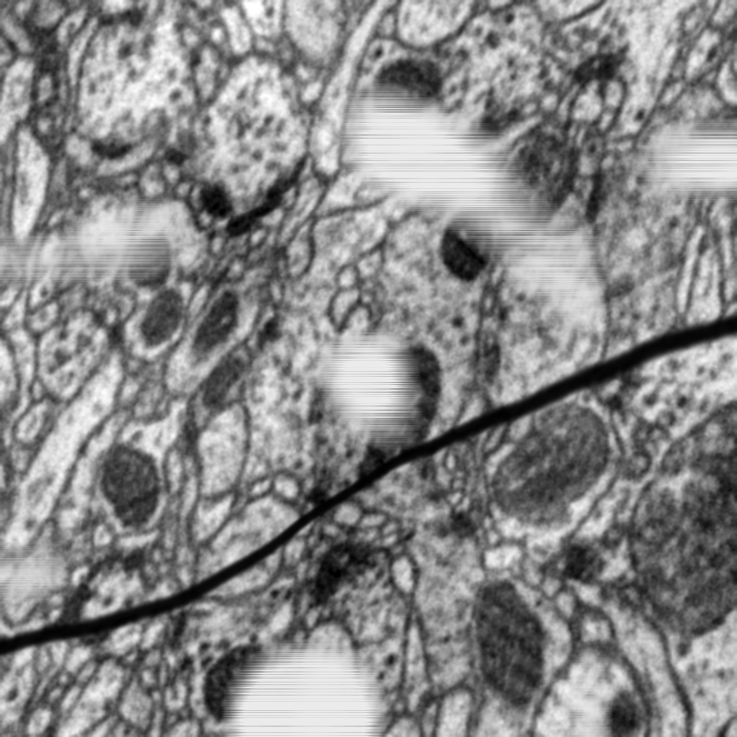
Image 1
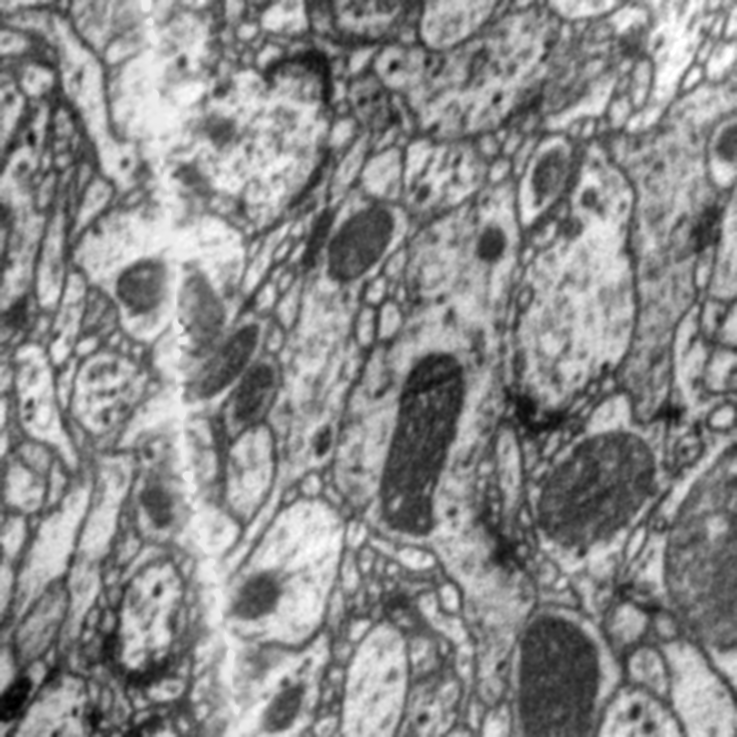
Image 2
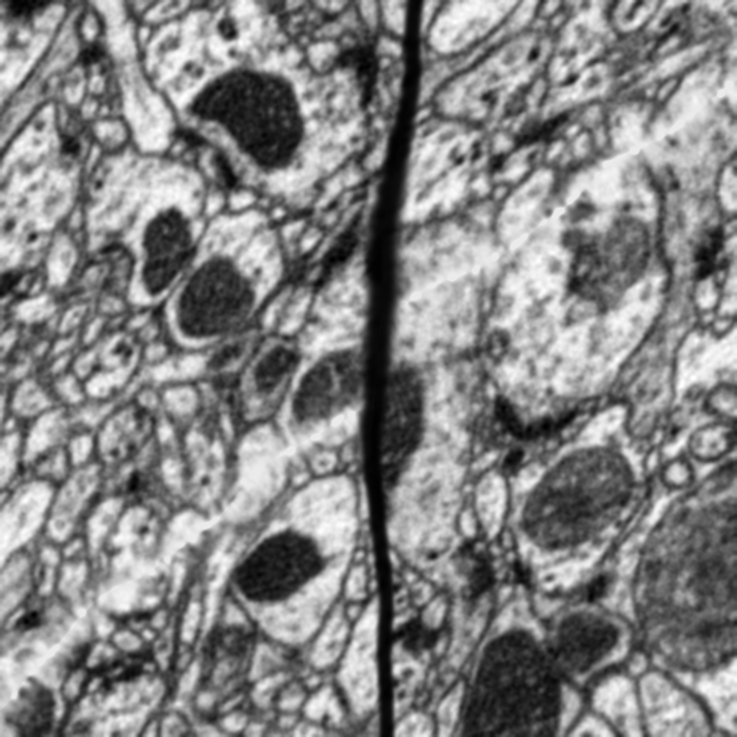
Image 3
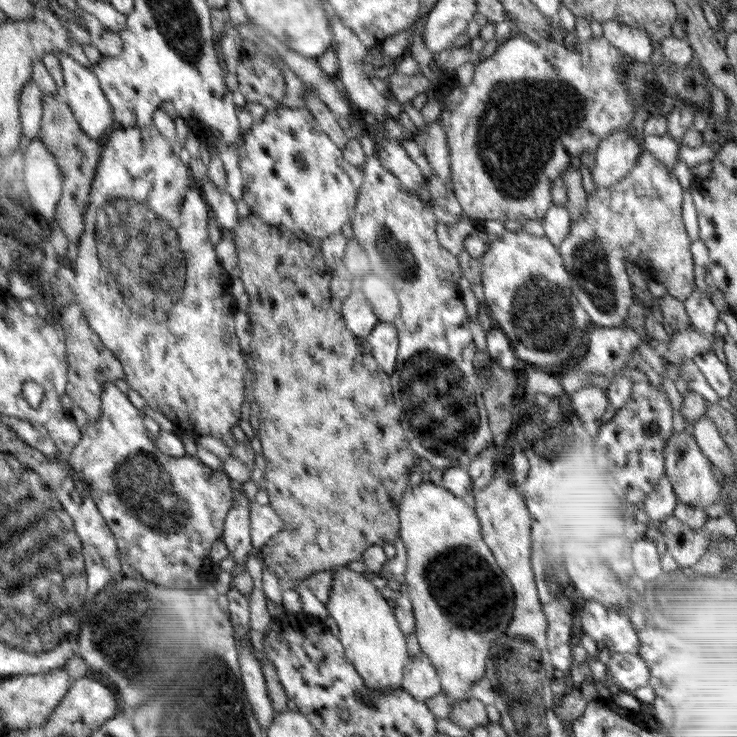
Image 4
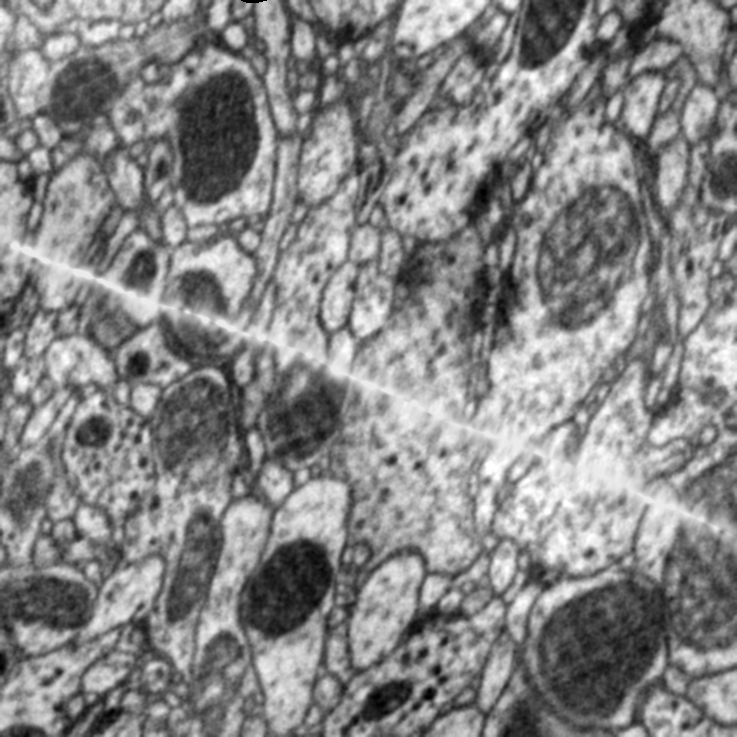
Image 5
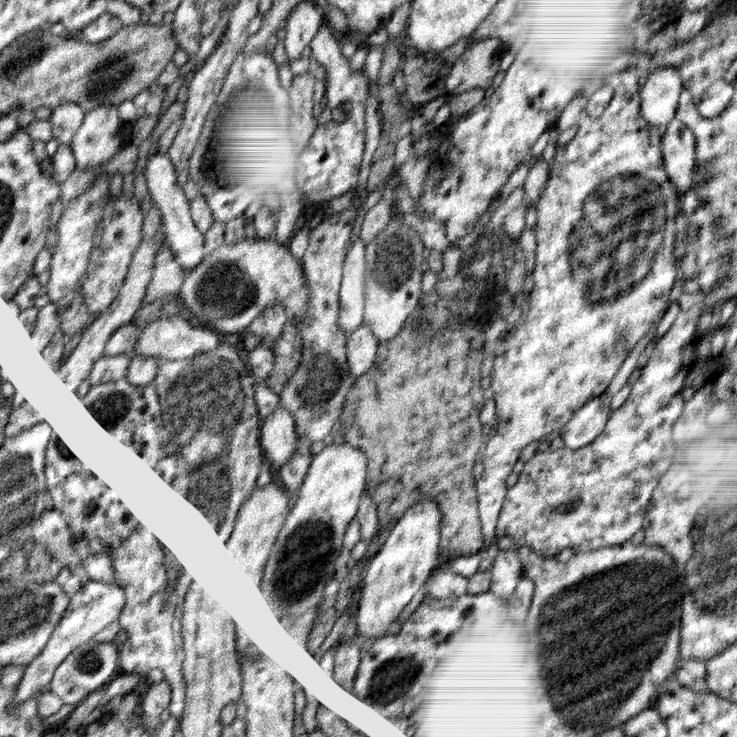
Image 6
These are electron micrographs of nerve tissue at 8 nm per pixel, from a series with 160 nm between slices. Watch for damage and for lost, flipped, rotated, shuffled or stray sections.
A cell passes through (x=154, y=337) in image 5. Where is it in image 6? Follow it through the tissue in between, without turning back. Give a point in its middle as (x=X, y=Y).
(x=171, y=338)

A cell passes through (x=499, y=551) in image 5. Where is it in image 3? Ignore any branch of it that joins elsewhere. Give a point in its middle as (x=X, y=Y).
(x=491, y=493)

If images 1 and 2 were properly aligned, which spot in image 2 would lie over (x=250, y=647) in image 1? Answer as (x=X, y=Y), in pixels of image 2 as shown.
(x=298, y=677)

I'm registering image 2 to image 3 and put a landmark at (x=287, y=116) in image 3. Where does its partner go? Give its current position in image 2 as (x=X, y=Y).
(x=245, y=132)

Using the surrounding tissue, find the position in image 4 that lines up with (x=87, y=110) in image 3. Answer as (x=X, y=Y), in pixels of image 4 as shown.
(x=687, y=138)

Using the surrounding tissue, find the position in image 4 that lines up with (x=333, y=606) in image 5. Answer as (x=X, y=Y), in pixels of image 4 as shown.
(x=410, y=603)

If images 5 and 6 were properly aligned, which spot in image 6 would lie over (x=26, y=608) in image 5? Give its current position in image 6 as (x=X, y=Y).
(x=8, y=616)

